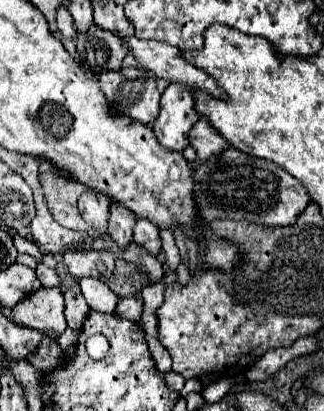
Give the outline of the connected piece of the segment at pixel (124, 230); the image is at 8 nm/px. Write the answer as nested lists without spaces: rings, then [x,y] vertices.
[[[111,204],[111,214],[109,214],[109,236],[119,244],[119,248],[129,246],[133,240],[133,226],[135,226],[135,216],[129,212],[129,208],[121,208],[121,204]]]

